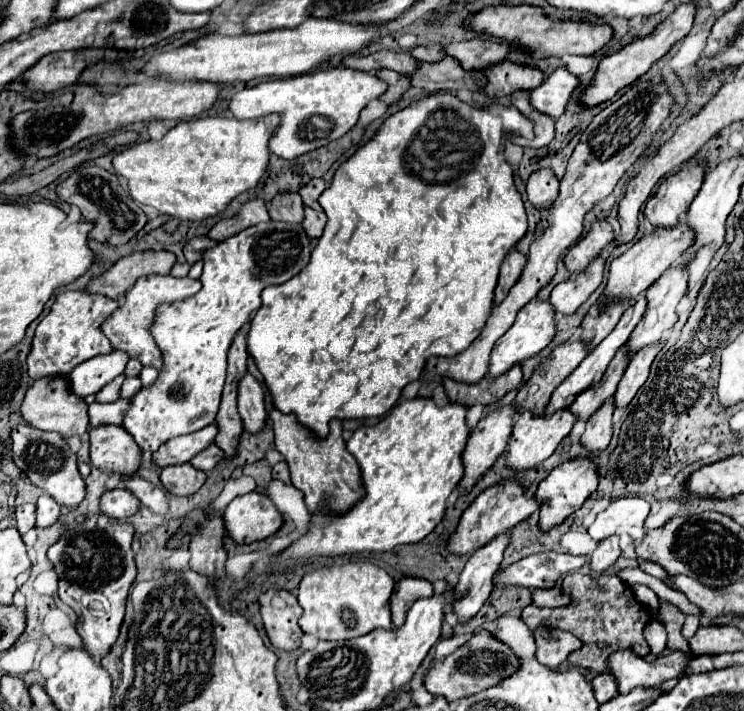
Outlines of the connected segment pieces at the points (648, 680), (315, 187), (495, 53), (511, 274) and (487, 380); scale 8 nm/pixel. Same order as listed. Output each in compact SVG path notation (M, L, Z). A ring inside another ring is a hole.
M614 651L606 665L608 673L618 685L618 693L626 695L634 687L654 687L666 679L678 677L686 667L690 655L670 653L654 661L638 657L634 651Z
M310 179L304 187L300 187L300 197L306 207L312 207L318 211L322 209L318 203L318 197L322 191L324 191L324 179Z
M472 39L472 41L448 43L444 51L448 57L456 59L462 65L462 69L484 69L506 59L506 53L510 51L510 47L496 41Z
M514 247L508 251L500 265L500 275L498 275L498 287L494 289L494 301L500 303L506 297L506 291L518 281L518 275L522 273L522 265L526 265L526 257Z
M514 365L510 371L506 371L506 375L500 375L500 377L486 375L480 383L472 383L472 385L454 381L450 377L446 377L442 383L444 383L446 395L454 403L462 403L468 407L478 405L478 403L490 405L502 399L508 391L516 389L522 383L522 367Z

